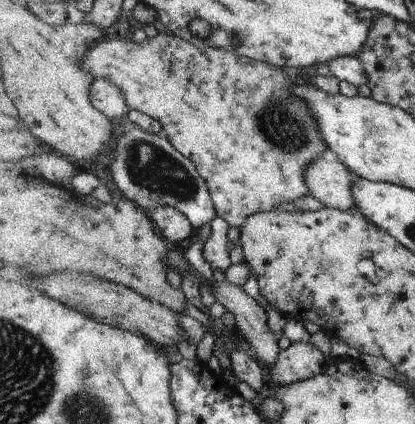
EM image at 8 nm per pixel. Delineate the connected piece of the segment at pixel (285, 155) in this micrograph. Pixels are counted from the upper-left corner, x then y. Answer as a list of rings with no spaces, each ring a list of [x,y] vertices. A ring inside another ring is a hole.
[[[172,31],[167,34],[158,33],[155,37],[148,37],[143,42],[136,40],[126,41],[125,39],[107,41],[104,39],[94,45],[91,51],[87,53],[83,67],[87,71],[91,71],[97,77],[97,80],[111,79],[111,81],[115,81],[117,87],[121,85],[123,93],[127,95],[127,101],[131,103],[132,110],[143,111],[163,123],[164,135],[183,155],[189,157],[199,167],[199,174],[202,175],[203,181],[207,181],[207,186],[210,187],[210,195],[214,201],[215,209],[217,209],[217,216],[221,217],[231,227],[241,229],[255,213],[275,211],[278,210],[277,207],[282,203],[295,203],[299,197],[311,196],[311,189],[307,189],[306,183],[307,167],[311,165],[311,161],[315,161],[315,159],[319,159],[325,154],[330,155],[327,141],[323,141],[323,133],[319,131],[319,123],[315,121],[311,109],[307,107],[303,97],[297,97],[293,93],[293,87],[300,84],[298,82],[300,79],[289,76],[281,67],[276,67],[257,59],[249,59],[249,57],[238,55],[235,51],[230,51],[229,49],[219,49],[219,47],[199,48],[195,43],[179,37]]]

